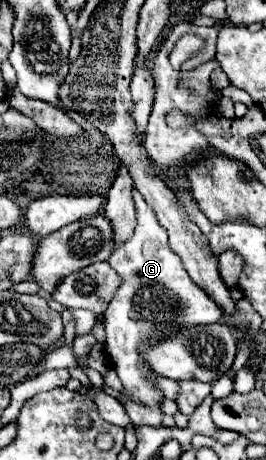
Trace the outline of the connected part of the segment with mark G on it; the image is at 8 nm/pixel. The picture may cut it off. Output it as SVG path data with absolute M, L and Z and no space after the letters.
M133 190L133 200L137 208L137 228L133 236L109 256L111 268L121 276L121 286L103 314L107 332L105 348L111 368L123 382L125 394L121 396L131 422L161 426L161 402L165 396L155 386L157 372L143 358L141 340L145 338L147 344L157 344L165 336L173 336L185 326L215 324L221 320L221 312L217 306L213 306L213 302L209 302L209 298L205 298L205 292L193 284L189 274L183 270L181 260L169 250L165 228L157 222L153 210L137 190Z

